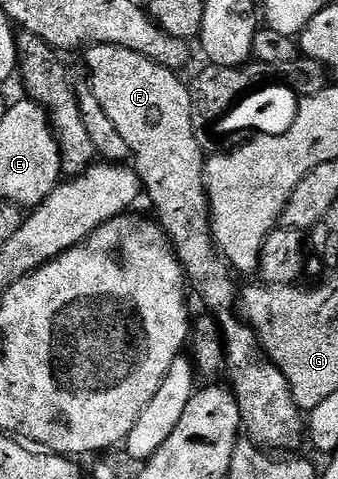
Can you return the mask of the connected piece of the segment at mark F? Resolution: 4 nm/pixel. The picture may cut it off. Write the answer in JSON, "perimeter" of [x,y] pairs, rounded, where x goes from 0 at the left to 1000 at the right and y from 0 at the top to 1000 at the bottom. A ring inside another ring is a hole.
{"perimeter":[[[275,94],[254,104],[257,111],[257,152],[263,163],[263,175],[275,198],[287,198],[287,215],[299,215],[299,223],[311,223],[311,240],[322,240],[322,251],[334,255],[334,265],[346,265],[346,276],[358,282],[358,290],[370,290],[370,299],[382,299],[382,315],[393,330],[393,351],[411,365],[411,374],[420,392],[429,397],[429,411],[438,411],[453,426],[470,434],[473,453],[464,455],[467,468],[476,472],[485,489],[500,497],[503,509],[512,514],[521,537],[530,539],[530,551],[541,555],[541,566],[550,585],[577,601],[583,618],[601,626],[601,637],[615,656],[633,658],[654,672],[654,710],[660,714],[660,743],[666,747],[666,783],[683,791],[678,797],[678,810],[695,825],[695,839],[707,846],[707,864],[719,868],[716,894],[725,898],[728,919],[746,921],[757,933],[799,942],[814,950],[861,950],[870,937],[885,937],[902,929],[902,871],[891,856],[879,850],[873,835],[867,833],[867,820],[855,808],[855,800],[831,775],[817,766],[790,739],[781,737],[775,720],[766,718],[766,706],[754,699],[754,689],[740,678],[722,674],[704,660],[683,662],[683,651],[698,651],[701,645],[701,603],[695,612],[695,587],[686,564],[678,559],[669,545],[660,543],[645,516],[636,514],[636,493],[624,486],[624,438],[612,426],[612,365],[607,359],[607,317],[589,305],[583,284],[583,271],[574,261],[571,244],[565,240],[562,223],[562,190],[556,180],[541,173],[530,161],[533,154],[512,144],[491,144],[476,140],[464,132],[444,127],[429,115],[417,115],[405,106],[382,106],[379,102],[361,102],[343,94]]]}

